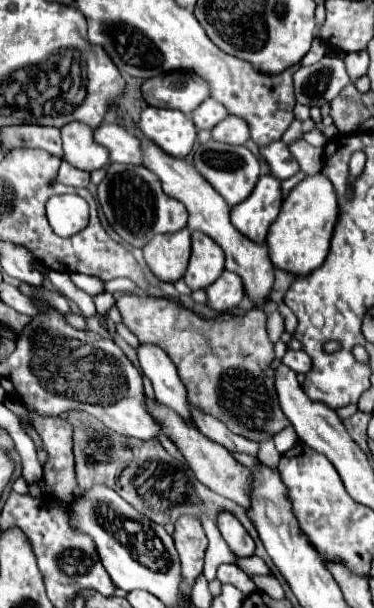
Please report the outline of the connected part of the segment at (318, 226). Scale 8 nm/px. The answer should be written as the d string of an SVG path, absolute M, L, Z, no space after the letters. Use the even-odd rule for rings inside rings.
M321 172L307 176L291 190L287 200L283 202L279 218L269 228L267 246L273 266L287 270L295 276L305 276L315 268L319 268L327 258L329 240L333 236L337 220L339 220L339 206L331 180Z

